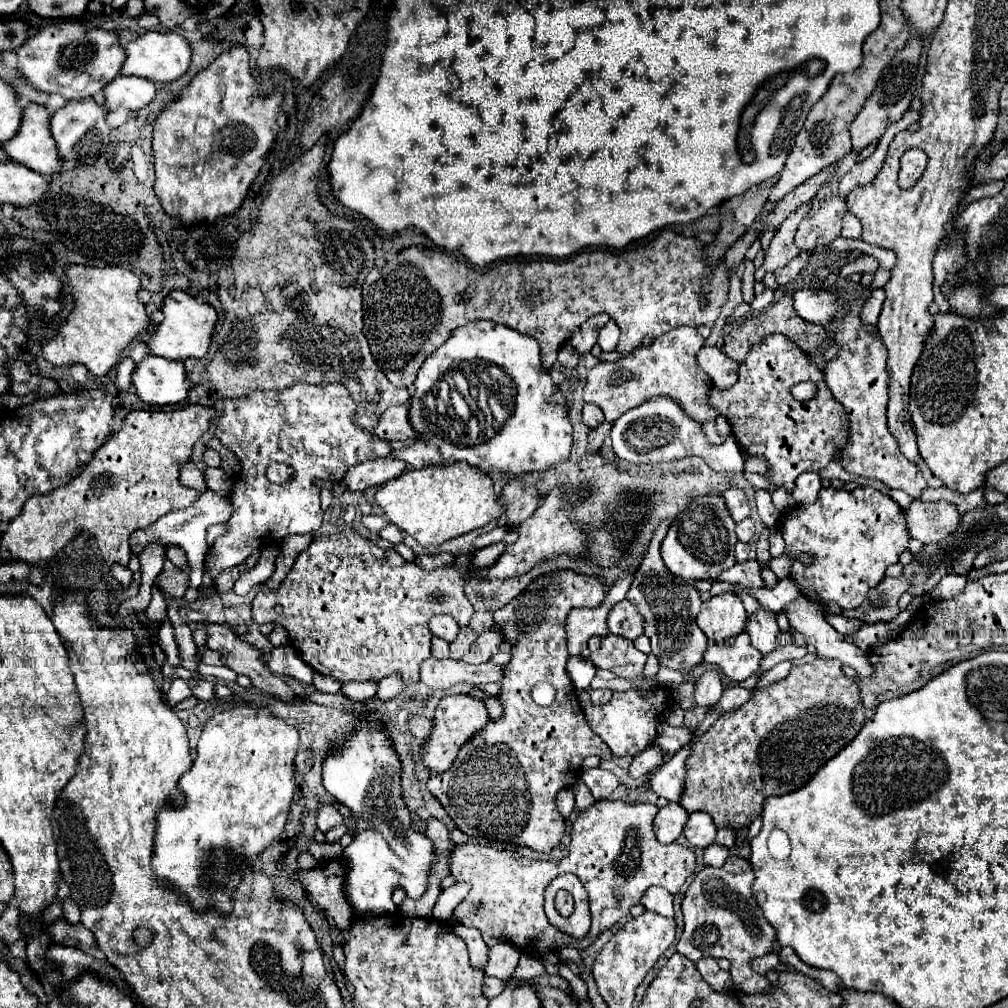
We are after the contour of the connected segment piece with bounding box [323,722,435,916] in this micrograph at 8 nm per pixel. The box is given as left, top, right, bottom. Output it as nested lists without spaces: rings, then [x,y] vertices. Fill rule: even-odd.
[[[375,722],[357,726],[355,734],[351,734],[345,740],[345,744],[341,744],[341,750],[329,754],[323,762],[323,786],[343,806],[347,806],[353,812],[353,818],[357,820],[357,830],[355,830],[353,842],[343,850],[343,856],[349,860],[345,894],[357,916],[365,916],[367,912],[371,916],[383,916],[383,914],[391,912],[393,910],[391,894],[393,894],[393,888],[397,888],[397,886],[401,886],[407,892],[407,896],[413,900],[423,896],[423,892],[427,888],[431,864],[435,862],[431,840],[413,828],[409,810],[405,808],[405,802],[401,798],[399,778],[401,778],[401,764],[397,760],[397,754],[393,752],[391,740],[387,738],[385,730]]]

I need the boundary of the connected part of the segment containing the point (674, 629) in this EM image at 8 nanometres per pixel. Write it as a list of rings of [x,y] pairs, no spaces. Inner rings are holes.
[[[663,520],[655,530],[655,536],[647,548],[647,554],[633,576],[633,584],[627,592],[627,600],[631,600],[631,604],[635,604],[637,612],[643,616],[645,634],[649,636],[653,654],[659,658],[661,666],[669,666],[673,670],[685,670],[685,668],[691,668],[693,664],[703,662],[707,636],[701,630],[697,630],[697,622],[695,622],[695,616],[699,614],[703,604],[699,598],[699,592],[695,590],[693,584],[667,572],[661,560],[659,544],[667,534],[669,524],[671,524],[669,520]]]

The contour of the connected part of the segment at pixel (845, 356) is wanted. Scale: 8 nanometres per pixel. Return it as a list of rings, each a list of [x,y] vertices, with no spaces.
[[[879,268],[873,276],[871,286],[851,300],[851,306],[843,314],[839,330],[833,336],[833,342],[839,346],[839,352],[833,360],[827,362],[823,374],[835,400],[845,406],[845,412],[849,416],[851,440],[841,452],[843,468],[863,478],[877,478],[889,488],[899,488],[905,490],[909,496],[919,498],[927,482],[921,470],[899,452],[895,438],[887,430],[887,370],[885,370],[887,350],[883,348],[883,340],[879,340],[877,328],[867,326],[861,320],[861,310],[867,300],[867,292],[885,286],[887,280],[889,280],[889,270]]]

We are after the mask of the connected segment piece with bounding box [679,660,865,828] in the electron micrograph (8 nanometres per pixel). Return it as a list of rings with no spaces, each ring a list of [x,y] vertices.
[[[813,660],[805,666],[795,666],[791,668],[789,676],[777,684],[771,684],[769,688],[763,690],[755,690],[753,696],[749,698],[747,704],[743,704],[741,708],[723,714],[703,736],[699,736],[699,740],[695,740],[695,744],[691,744],[691,756],[687,758],[687,776],[685,776],[685,790],[683,796],[679,800],[679,804],[687,810],[687,812],[707,812],[713,816],[717,826],[733,826],[733,828],[741,828],[747,826],[751,820],[755,820],[761,812],[763,812],[763,800],[769,796],[781,796],[787,792],[793,792],[797,788],[801,788],[829,758],[833,758],[843,746],[847,746],[855,734],[859,732],[859,728],[865,724],[865,708],[861,704],[861,696],[857,690],[857,684],[853,678],[847,678],[841,672],[841,664],[839,662],[823,662],[823,660]]]

